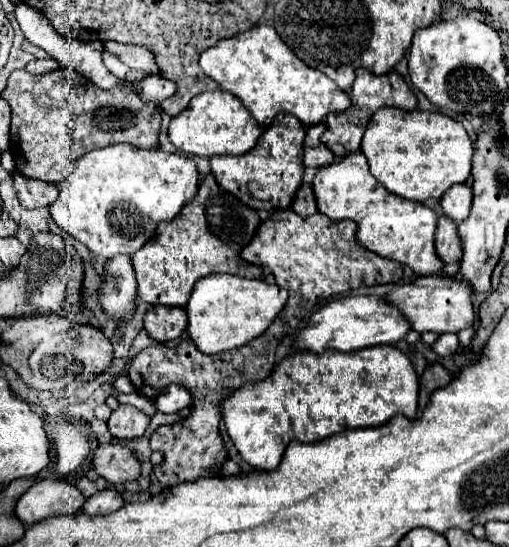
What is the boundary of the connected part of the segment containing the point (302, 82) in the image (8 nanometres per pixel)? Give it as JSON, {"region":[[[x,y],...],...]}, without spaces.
{"region":[[[254,26],[238,36],[224,38],[200,54],[200,68],[220,90],[240,98],[246,110],[268,128],[280,112],[294,114],[304,126],[318,124],[328,112],[344,112],[350,108],[350,96],[340,90],[324,72],[306,66],[276,34],[272,26]]]}

